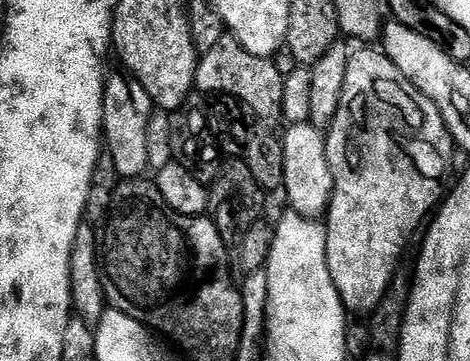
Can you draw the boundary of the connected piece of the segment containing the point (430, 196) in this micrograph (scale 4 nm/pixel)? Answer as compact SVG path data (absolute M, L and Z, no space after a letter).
M356 52L351 53L348 69L346 70L346 86L342 90L342 98L338 106L338 114L332 119L331 128L327 129L326 139L328 141L328 161L332 171L332 203L328 205L326 213L326 227L328 229L328 241L326 242L326 254L330 266L330 278L334 278L334 286L342 298L345 309L349 313L365 312L371 314L382 302L382 298L391 288L394 277L397 275L396 267L400 264L400 255L404 247L412 240L416 231L421 231L422 225L437 211L438 205L446 195L444 183L448 175L453 175L452 157L454 155L454 141L447 126L444 125L442 114L438 106L430 98L422 95L406 77L399 72L394 62L383 52Z

